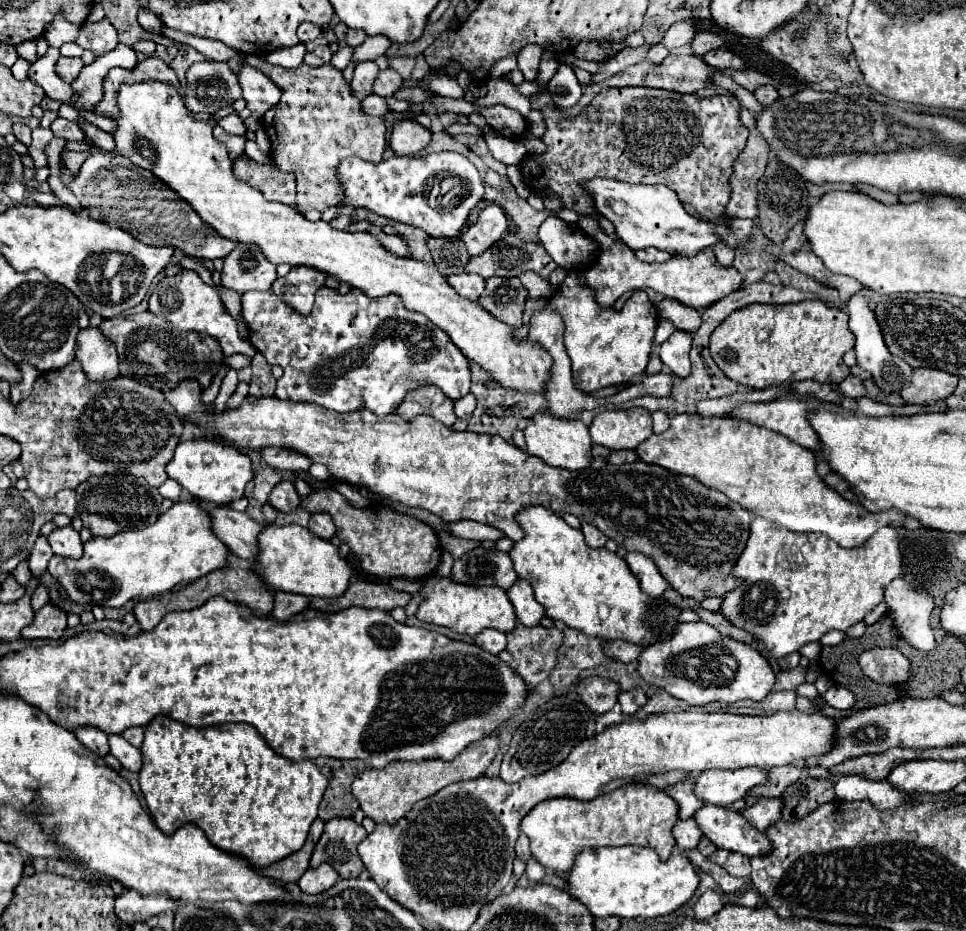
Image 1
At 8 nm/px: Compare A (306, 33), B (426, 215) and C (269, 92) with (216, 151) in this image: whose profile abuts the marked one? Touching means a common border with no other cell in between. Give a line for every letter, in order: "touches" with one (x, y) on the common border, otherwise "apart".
A: apart
B: touches (337, 228)
C: apart

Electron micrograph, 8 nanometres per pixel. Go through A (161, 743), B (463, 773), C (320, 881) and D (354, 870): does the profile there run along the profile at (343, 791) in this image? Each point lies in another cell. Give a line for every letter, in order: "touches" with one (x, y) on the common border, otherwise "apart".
A: touches (326, 785)
B: touches (351, 789)
C: apart
D: touches (338, 816)

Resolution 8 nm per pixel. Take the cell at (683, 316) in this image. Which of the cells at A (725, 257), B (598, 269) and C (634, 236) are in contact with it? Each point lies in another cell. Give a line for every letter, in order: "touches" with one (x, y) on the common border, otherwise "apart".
A: apart
B: touches (682, 302)
C: apart

